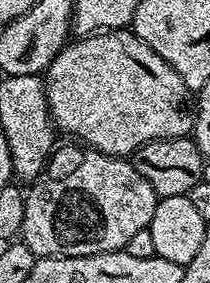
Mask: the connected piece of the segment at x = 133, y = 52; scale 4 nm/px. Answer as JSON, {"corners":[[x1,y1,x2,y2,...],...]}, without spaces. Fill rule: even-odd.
{"corners":[[128,29,101,31,75,41,65,43,56,54,44,85,53,124,61,132,102,153,121,157,131,156,150,141,193,134,194,103,187,85,146,41]]}

